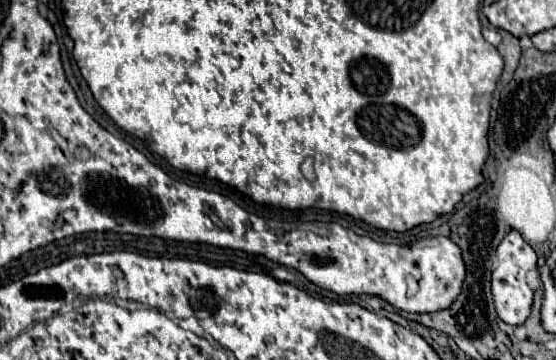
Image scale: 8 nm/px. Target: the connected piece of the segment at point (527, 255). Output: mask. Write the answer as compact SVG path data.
M511 230L497 248L497 266L491 276L491 290L493 290L493 298L495 298L495 308L497 308L497 314L503 322L513 324L513 326L521 326L529 318L531 308L533 308L533 290L527 286L525 276L529 270L535 270L535 268L537 268L535 250L527 242L523 242L519 232Z

